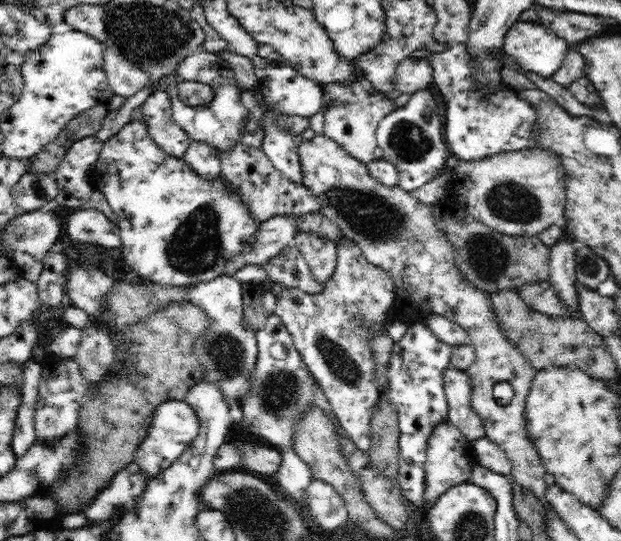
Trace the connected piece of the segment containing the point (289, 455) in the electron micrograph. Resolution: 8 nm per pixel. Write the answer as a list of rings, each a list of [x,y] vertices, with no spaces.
[[[293,448],[279,451],[281,453],[281,466],[275,476],[277,482],[288,496],[298,501],[300,510],[300,498],[305,493],[307,486],[313,482],[314,476],[308,464],[305,464]]]

